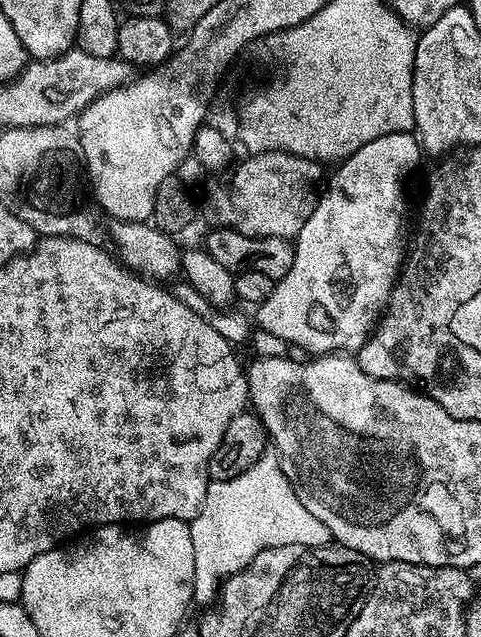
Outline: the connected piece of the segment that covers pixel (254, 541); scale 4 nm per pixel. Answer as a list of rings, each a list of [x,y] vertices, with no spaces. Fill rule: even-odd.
[[[274,448],[264,450],[263,455],[241,476],[233,476],[233,480],[211,482],[207,487],[207,495],[201,504],[197,517],[190,519],[193,536],[193,556],[195,558],[247,558],[253,560],[257,552],[274,546],[285,544],[310,543],[315,536],[330,537],[326,521],[320,515],[309,512],[305,504],[297,496],[285,472],[279,467],[279,457]]]

